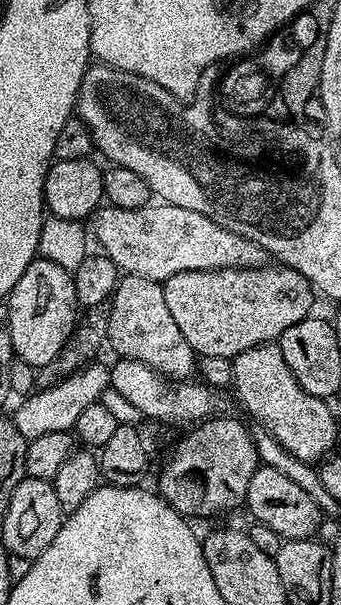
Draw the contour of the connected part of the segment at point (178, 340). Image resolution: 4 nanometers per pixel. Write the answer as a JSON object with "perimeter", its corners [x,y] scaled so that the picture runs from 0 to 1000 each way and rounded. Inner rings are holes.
{"perimeter":[[[387,451],[352,456],[349,473],[337,478],[337,488],[320,499],[326,517],[311,519],[311,562],[340,577],[349,590],[387,590],[437,607],[449,607],[478,623],[493,626],[548,626],[575,615],[578,585],[554,567],[543,567],[543,554],[531,554],[496,507],[484,501],[484,481],[475,469],[440,464],[422,458],[405,458]]]}

